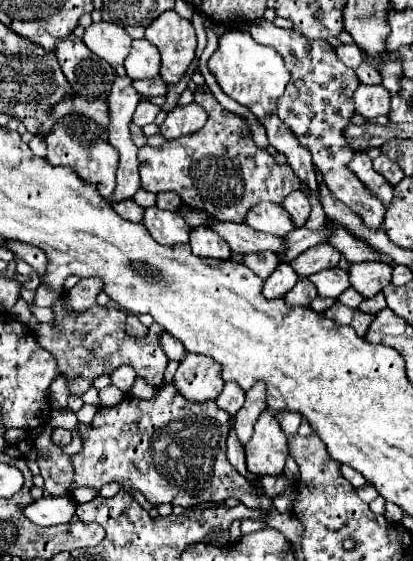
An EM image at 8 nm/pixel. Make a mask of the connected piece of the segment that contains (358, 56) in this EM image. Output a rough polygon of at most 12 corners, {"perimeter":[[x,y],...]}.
{"perimeter":[[356,45],[336,47],[344,65],[356,69],[362,63],[362,51]]}

